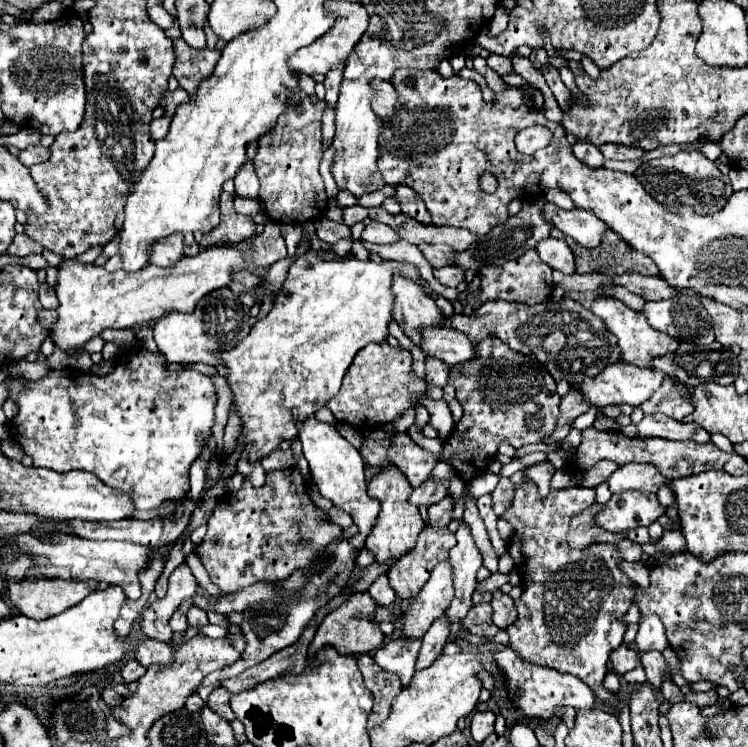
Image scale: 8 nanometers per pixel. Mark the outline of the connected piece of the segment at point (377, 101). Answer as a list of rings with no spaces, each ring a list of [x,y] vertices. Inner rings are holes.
[[[374,82],[374,102],[372,102],[372,110],[380,116],[380,118],[392,118],[394,110],[398,108],[398,96],[396,90],[392,88],[390,82]]]

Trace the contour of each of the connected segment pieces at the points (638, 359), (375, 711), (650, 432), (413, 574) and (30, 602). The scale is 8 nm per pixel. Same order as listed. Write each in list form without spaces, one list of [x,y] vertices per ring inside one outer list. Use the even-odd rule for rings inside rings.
[[[600,298],[590,306],[590,310],[598,318],[602,318],[604,324],[608,326],[608,330],[618,338],[618,346],[622,350],[622,362],[626,362],[626,364],[634,364],[638,368],[652,368],[652,358],[664,356],[668,352],[676,352],[678,346],[680,346],[668,334],[662,334],[662,332],[650,328],[650,324],[646,322],[642,312],[628,308],[624,302],[616,300],[616,298]]]
[[[362,654],[358,658],[358,668],[360,668],[362,676],[364,676],[364,684],[368,686],[368,690],[374,696],[374,708],[368,714],[368,728],[374,728],[374,726],[382,724],[388,718],[392,700],[402,690],[402,682],[398,682],[396,674],[382,670],[372,660],[370,654]]]
[[[662,414],[644,416],[638,424],[638,436],[642,438],[666,438],[666,440],[694,440],[698,444],[710,442],[710,434],[702,430],[702,426],[694,426],[694,422],[684,424],[676,422],[674,418],[666,418]]]
[[[424,526],[418,536],[418,546],[400,558],[388,572],[388,580],[398,598],[414,598],[424,582],[428,580],[436,562],[444,562],[448,558],[448,550],[452,548],[452,534],[448,528],[432,528]]]
[[[6,578],[6,592],[10,602],[18,608],[20,614],[34,618],[34,620],[46,620],[52,618],[78,602],[82,602],[90,592],[96,590],[96,582],[66,582],[62,578],[42,578],[42,580],[24,580],[24,578]]]

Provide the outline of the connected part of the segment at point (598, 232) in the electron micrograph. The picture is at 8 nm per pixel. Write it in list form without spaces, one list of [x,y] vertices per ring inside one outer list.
[[[552,202],[544,204],[542,216],[550,224],[554,224],[554,228],[564,232],[566,236],[572,236],[578,244],[588,248],[596,248],[600,244],[600,238],[608,230],[608,226],[600,218],[596,218],[592,212],[580,210],[580,208],[562,210]]]

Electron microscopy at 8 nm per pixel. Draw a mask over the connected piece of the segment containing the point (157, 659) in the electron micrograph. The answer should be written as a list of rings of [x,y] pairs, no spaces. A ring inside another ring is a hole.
[[[140,638],[138,646],[136,646],[136,660],[146,668],[150,664],[170,664],[172,652],[174,652],[172,646],[166,644],[166,642]]]

